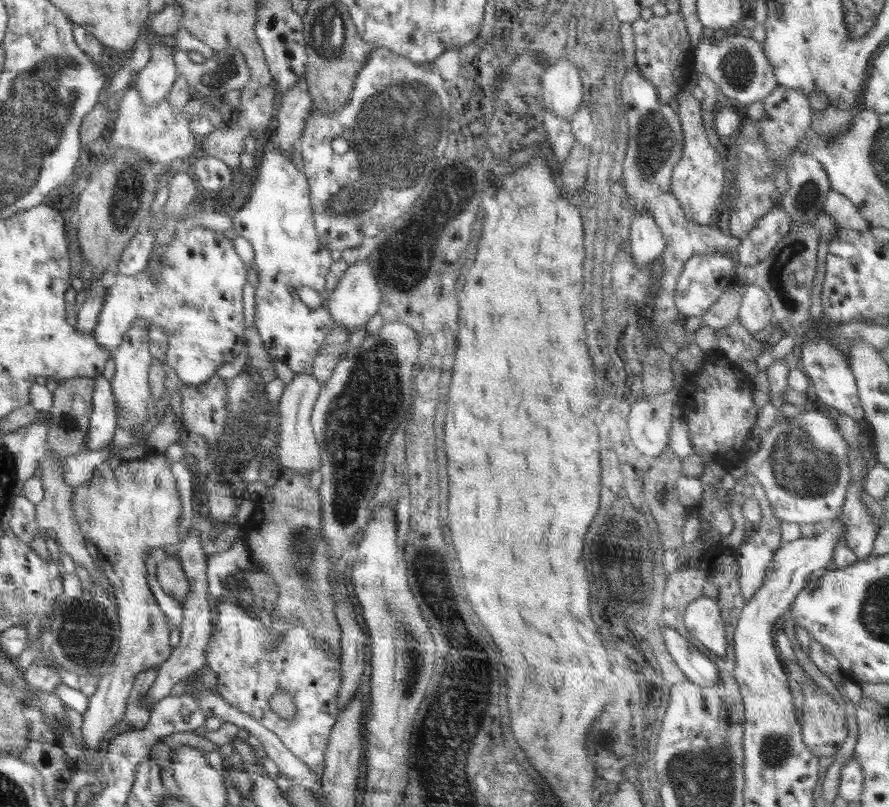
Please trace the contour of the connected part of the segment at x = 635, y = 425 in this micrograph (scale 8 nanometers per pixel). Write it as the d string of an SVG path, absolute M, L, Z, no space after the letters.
M672 390L650 400L640 400L630 410L628 433L643 455L656 458L669 445L672 407L676 400L677 394Z

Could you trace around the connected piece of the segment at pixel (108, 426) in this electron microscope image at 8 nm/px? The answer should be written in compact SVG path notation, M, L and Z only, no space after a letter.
M104 376L94 378L93 417L89 420L89 437L85 451L102 449L111 442L117 428L116 409L110 382Z

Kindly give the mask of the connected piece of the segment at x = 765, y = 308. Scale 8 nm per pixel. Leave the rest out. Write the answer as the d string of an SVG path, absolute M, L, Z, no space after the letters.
M756 285L746 286L738 310L738 320L741 325L753 336L759 330L766 328L773 322L774 311L763 288Z

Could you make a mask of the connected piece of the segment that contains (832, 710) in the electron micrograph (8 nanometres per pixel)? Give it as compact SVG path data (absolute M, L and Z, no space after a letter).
M809 677L801 684L804 694L802 708L801 737L804 744L818 757L835 755L842 746L848 734L846 723L846 709L829 695L826 689L816 684Z

